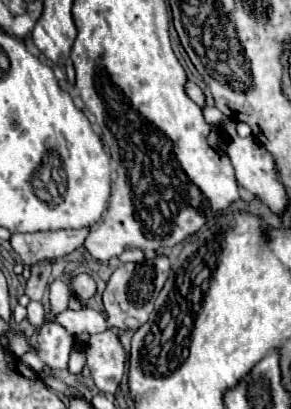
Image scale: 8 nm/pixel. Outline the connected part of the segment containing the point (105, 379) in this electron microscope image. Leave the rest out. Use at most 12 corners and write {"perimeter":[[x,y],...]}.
{"perimeter":[[111,329],[91,335],[85,353],[95,385],[115,393],[125,353]]}

